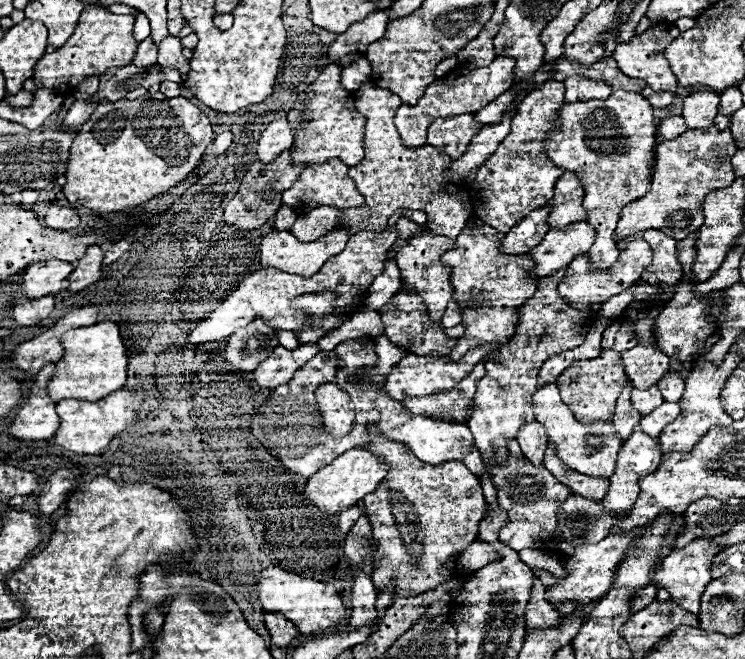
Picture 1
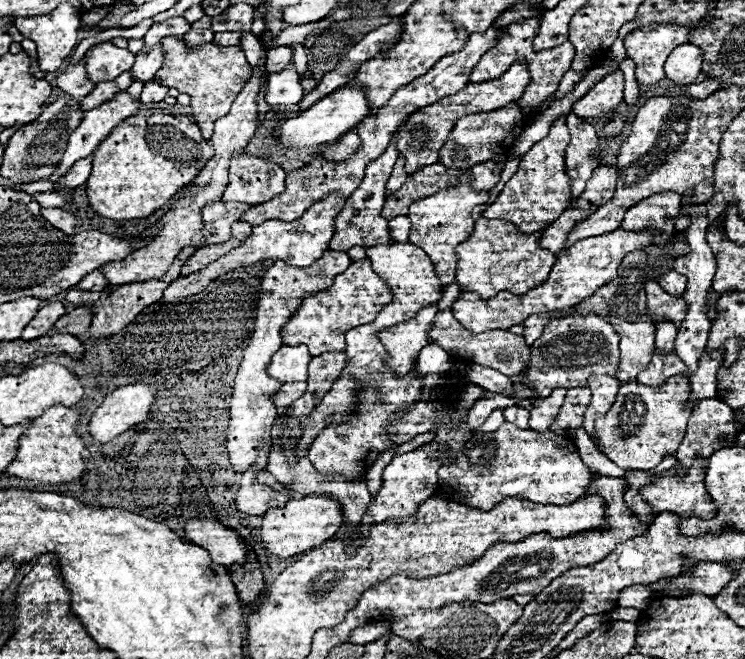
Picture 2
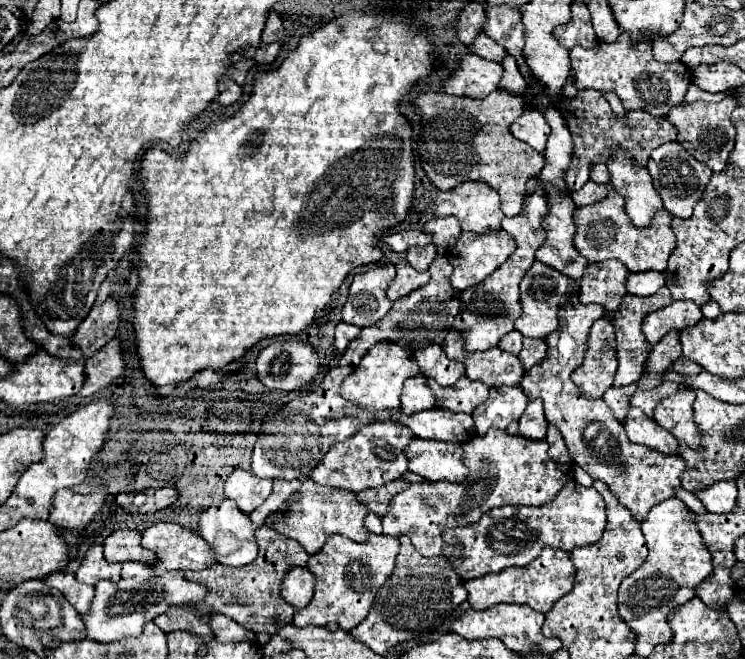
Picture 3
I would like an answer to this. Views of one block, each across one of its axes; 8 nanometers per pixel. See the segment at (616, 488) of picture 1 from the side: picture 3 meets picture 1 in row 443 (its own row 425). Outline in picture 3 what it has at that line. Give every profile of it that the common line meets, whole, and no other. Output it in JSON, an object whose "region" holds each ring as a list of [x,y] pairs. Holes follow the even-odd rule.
{"region":[[[630,408],[630,416],[624,422],[624,430],[634,444],[644,444],[660,454],[676,454],[678,452],[678,440],[670,432],[664,432],[652,418],[648,418],[638,408]]]}

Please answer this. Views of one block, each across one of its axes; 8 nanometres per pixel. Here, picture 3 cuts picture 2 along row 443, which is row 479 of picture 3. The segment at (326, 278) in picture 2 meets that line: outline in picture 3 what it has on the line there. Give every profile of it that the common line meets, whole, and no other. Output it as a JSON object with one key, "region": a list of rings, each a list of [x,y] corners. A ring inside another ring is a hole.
{"region":[[[234,470],[226,480],[226,496],[238,504],[238,508],[250,514],[272,492],[272,480],[256,478],[248,470]]]}

